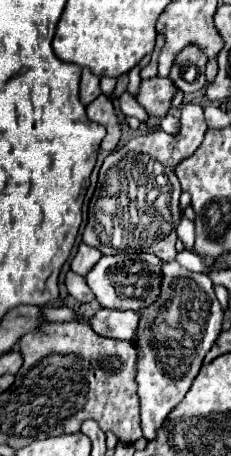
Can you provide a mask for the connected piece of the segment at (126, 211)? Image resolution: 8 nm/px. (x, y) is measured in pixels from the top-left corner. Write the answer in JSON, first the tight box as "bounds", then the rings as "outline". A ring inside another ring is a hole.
{"bounds":[82,104,206,262],"outline":[[[186,104],[182,108],[178,134],[154,130],[146,136],[132,138],[126,146],[108,154],[100,168],[82,240],[102,254],[124,252],[124,248],[142,248],[160,256],[164,262],[172,262],[176,258],[176,226],[182,220],[182,188],[174,170],[184,158],[194,154],[204,132],[206,122],[202,106]]]}

